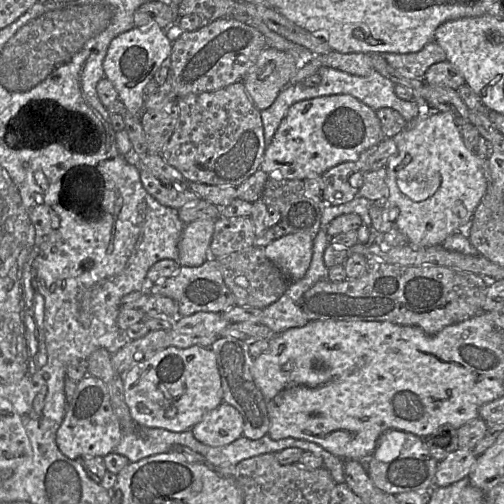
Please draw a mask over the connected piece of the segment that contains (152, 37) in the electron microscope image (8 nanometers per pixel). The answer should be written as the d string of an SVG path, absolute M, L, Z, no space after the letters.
M159 25L133 27L116 36L109 44L103 61L104 77L118 92L119 100L132 115L141 116L144 111L143 88L170 57L172 44L166 31Z

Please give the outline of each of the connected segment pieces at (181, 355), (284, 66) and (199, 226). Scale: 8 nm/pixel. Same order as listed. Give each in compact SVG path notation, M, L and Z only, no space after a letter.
M167 347L154 353L150 358L133 365L123 375L124 400L132 419L141 426L162 428L172 432L191 430L206 413L222 402L221 378L213 351L207 347Z
M266 47L242 82L253 104L263 111L273 104L297 70L297 62L291 55Z
M200 219L184 226L178 243L180 266L198 267L210 258L215 220Z

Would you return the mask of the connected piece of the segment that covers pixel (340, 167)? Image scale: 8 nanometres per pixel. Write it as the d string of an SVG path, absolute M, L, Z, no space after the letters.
M376 146L371 147L362 152L357 160L338 164L321 175L324 182L322 194L324 204L341 205L358 196L364 176L370 171L375 150Z

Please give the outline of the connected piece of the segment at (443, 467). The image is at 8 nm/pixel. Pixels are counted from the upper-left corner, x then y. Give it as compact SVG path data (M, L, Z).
M458 449L438 462L434 487L445 487L467 478L473 470L477 456L472 450Z

